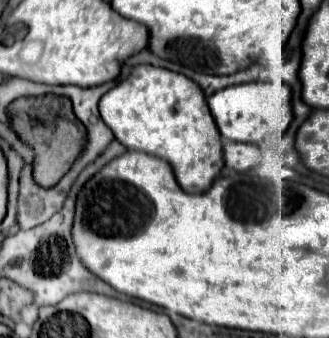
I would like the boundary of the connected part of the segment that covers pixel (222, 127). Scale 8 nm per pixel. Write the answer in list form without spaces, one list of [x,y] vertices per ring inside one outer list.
[[[247,82],[229,86],[215,96],[207,98],[211,114],[219,126],[219,132],[223,138],[235,140],[235,142],[259,142],[265,138],[281,138],[293,120],[293,108],[291,108],[291,90],[283,82]]]

